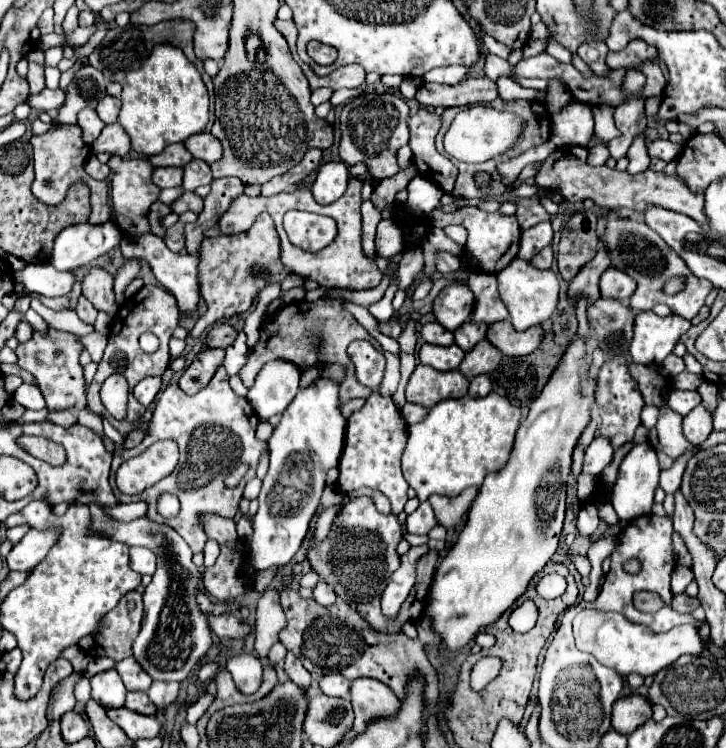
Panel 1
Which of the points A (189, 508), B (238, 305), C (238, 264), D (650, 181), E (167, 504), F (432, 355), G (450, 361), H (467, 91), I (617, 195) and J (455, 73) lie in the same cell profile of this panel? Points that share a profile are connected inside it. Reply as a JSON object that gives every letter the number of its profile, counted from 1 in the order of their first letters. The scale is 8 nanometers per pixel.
{"A":1,"B":2,"C":2,"D":3,"E":4,"F":5,"G":5,"H":6,"I":3,"J":7}

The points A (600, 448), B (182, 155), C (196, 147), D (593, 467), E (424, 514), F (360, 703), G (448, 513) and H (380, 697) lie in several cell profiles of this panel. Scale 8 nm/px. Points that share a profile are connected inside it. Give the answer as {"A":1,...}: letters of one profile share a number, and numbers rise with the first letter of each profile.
{"A":1,"B":2,"C":3,"D":1,"E":4,"F":5,"G":6,"H":5}

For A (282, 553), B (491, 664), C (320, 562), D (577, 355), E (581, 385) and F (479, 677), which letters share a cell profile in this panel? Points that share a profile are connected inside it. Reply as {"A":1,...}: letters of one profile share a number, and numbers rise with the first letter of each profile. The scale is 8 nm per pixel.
{"A":1,"B":2,"C":3,"D":4,"E":4,"F":2}

